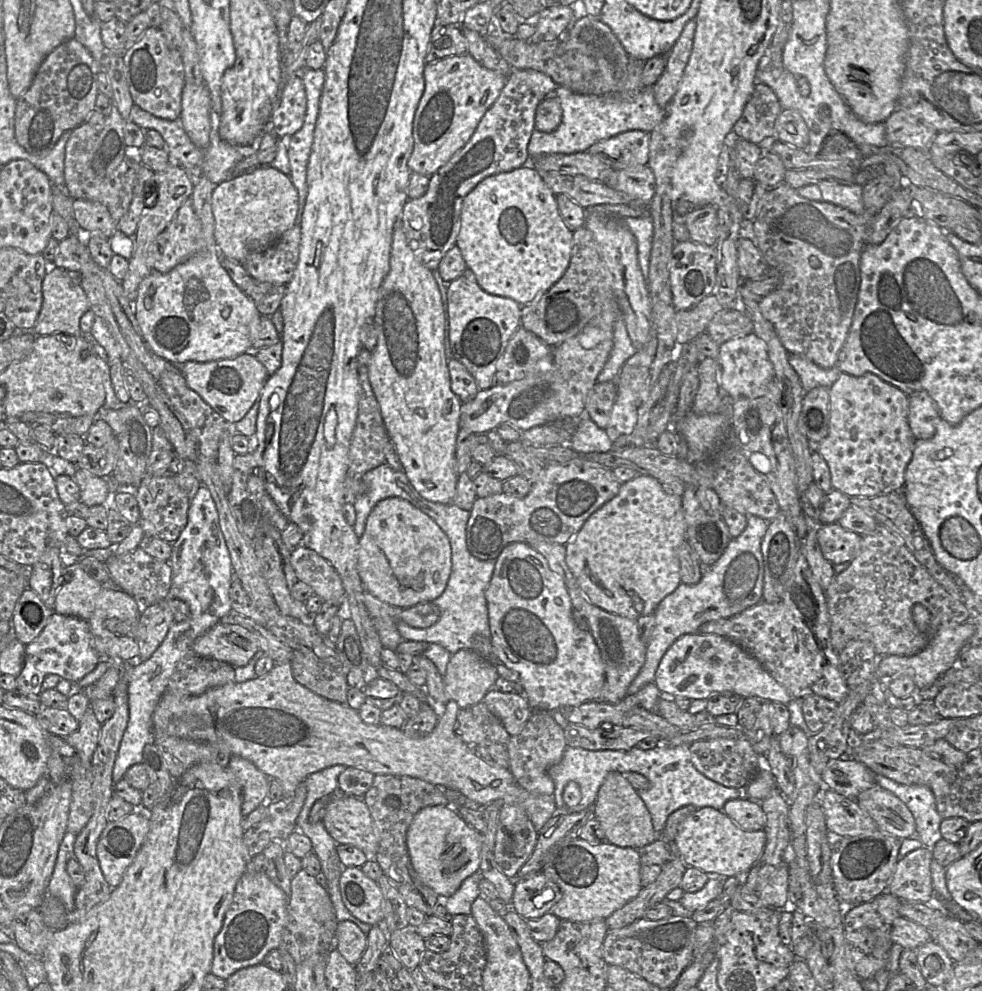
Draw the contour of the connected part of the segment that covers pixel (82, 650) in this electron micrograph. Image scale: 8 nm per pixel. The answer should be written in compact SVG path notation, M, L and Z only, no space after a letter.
M54 612L40 635L26 645L23 668L16 677L17 689L25 694L40 695L43 680L49 674L77 683L91 673L100 661L88 621Z

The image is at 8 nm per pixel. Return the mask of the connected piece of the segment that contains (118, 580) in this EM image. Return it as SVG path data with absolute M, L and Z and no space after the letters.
M140 547L105 562L113 586L134 597L142 606L164 600L172 583L172 567L148 555Z

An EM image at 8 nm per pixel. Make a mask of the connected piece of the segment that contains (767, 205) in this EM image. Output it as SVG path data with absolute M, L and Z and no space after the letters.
M785 182L768 189L752 220L758 249L770 268L781 273L780 285L762 297L759 307L773 325L782 345L794 354L822 368L837 366L838 354L852 325L861 283L860 257L874 215L856 214L833 203L813 201L799 195Z

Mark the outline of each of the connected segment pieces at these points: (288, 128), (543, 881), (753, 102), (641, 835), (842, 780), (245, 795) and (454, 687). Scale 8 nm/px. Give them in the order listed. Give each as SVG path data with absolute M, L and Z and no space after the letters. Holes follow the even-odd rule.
M300 77L284 80L269 129L280 139L287 139L302 127L307 108L305 87Z
M542 871L525 878L514 880L514 894L511 901L511 909L516 911L525 920L537 919L546 913L561 900L559 886L550 880ZM550 888L555 895L552 901L537 907L534 898L541 892Z
M756 79L753 92L732 133L758 145L774 135L775 121L781 111L782 107L773 90Z
M612 771L606 776L599 789L593 817L605 832L606 842L620 846L640 849L659 839L652 824L652 818L637 790L625 778L623 773Z
M844 755L831 760L821 777L828 788L852 800L856 800L861 792L876 784L874 772Z
M237 755L230 757L229 768L241 785L241 812L243 816L247 816L264 802L270 779L273 778L260 771L252 762Z
M463 649L453 654L443 677L447 699L455 700L462 709L482 702L485 695L494 689L499 678L496 664L483 658L472 649Z

